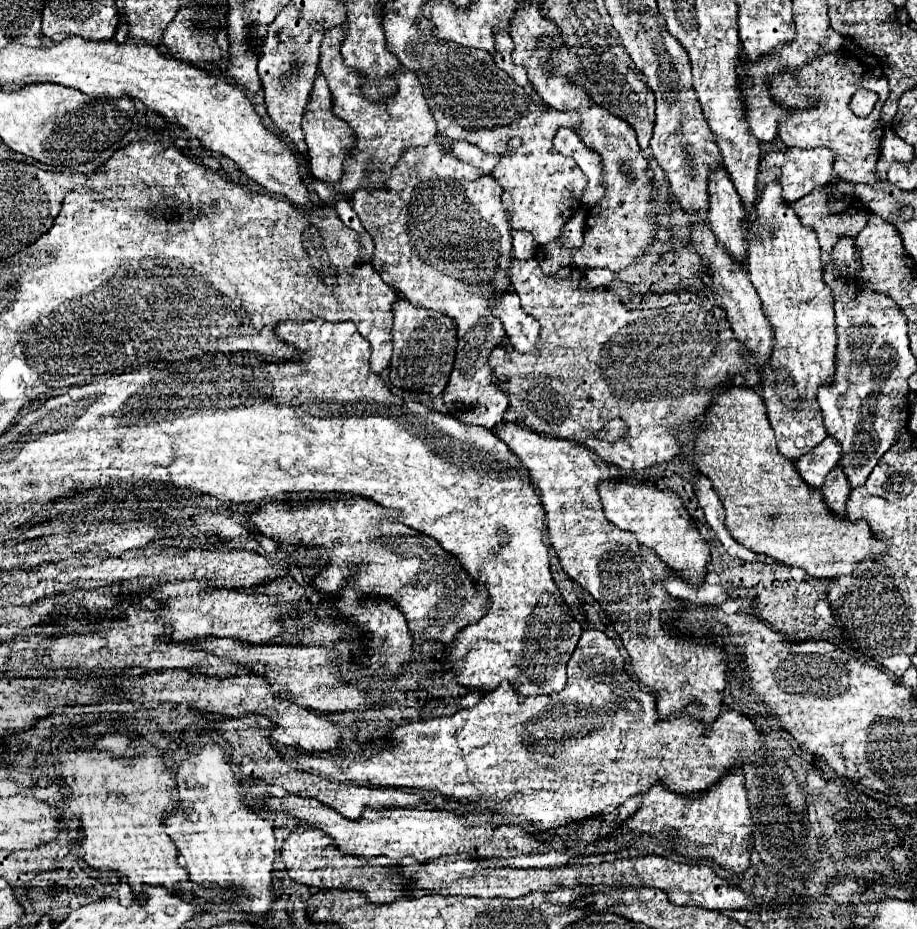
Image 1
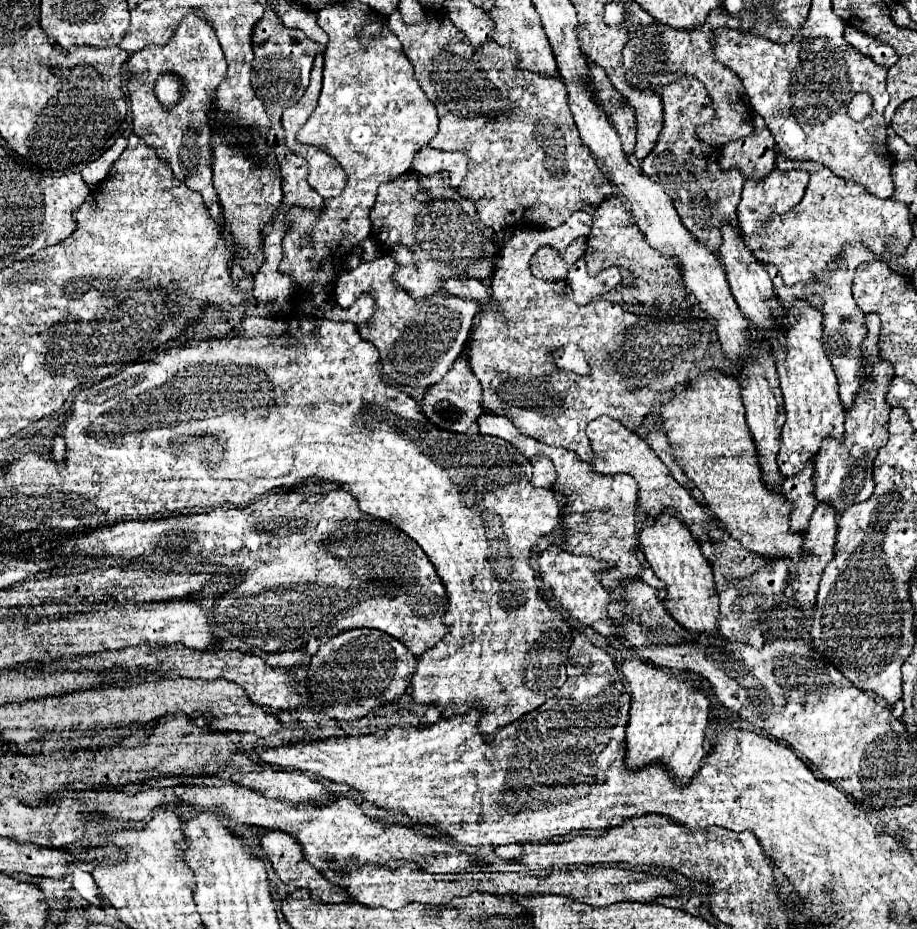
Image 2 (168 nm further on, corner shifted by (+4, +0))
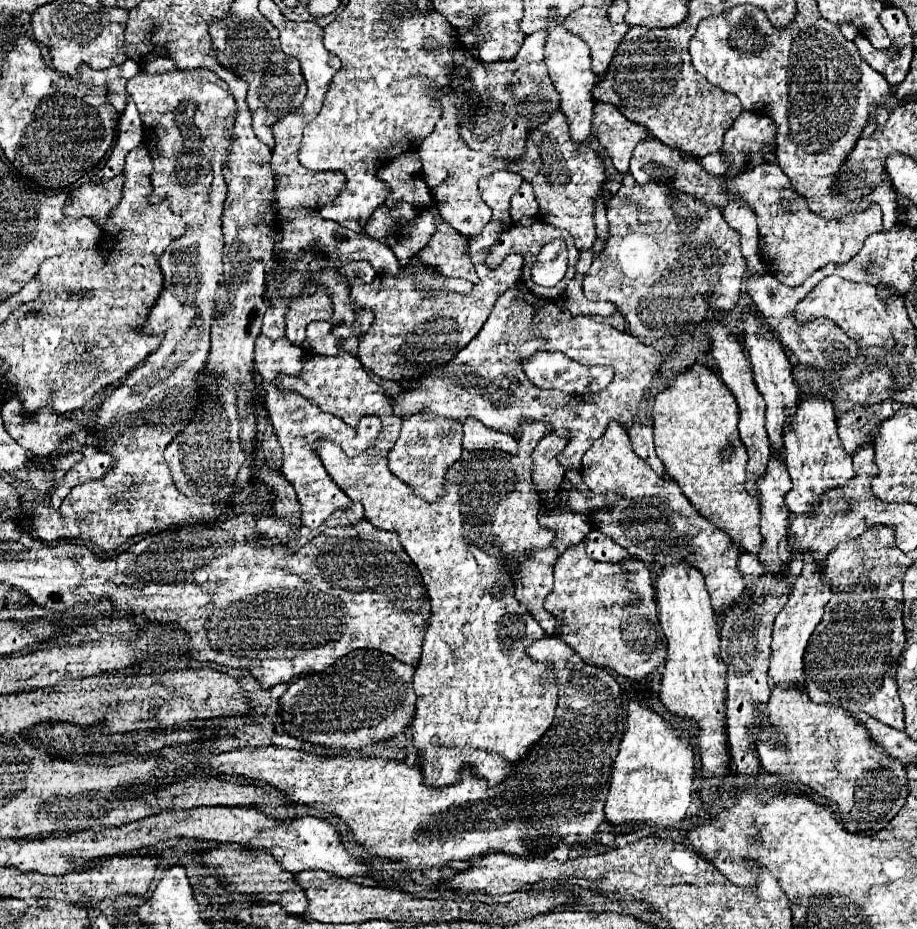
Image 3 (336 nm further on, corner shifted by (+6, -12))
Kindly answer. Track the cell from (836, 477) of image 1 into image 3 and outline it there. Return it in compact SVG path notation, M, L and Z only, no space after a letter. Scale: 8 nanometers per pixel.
M803 557L803 571L797 577L787 603L775 619L773 641L771 641L771 665L769 665L769 685L783 689L797 689L803 685L803 653L807 641L815 627L821 623L825 605L829 601L829 587L821 579L821 571L813 573L813 557Z

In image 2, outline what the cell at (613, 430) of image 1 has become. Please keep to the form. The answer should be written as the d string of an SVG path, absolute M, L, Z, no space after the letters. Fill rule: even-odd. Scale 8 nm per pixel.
M599 417L587 425L587 437L589 437L593 451L595 451L595 461L591 463L591 467L599 473L629 473L631 477L635 477L635 481L639 485L637 501L647 517L659 515L665 507L675 507L675 509L679 509L681 521L691 529L691 533L697 541L709 539L707 537L709 527L705 523L709 523L709 521L715 523L711 513L705 511L691 497L691 493L671 477L671 473L663 465L663 461L655 455L655 451L637 433L627 431L619 421L611 419L611 417ZM699 535L705 535L705 537L699 537Z

